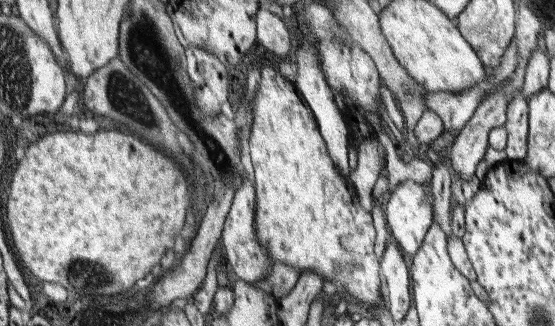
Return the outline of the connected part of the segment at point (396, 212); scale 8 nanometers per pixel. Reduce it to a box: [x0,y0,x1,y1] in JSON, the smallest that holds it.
[382,181,432,255]

